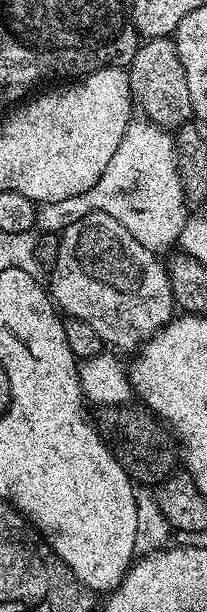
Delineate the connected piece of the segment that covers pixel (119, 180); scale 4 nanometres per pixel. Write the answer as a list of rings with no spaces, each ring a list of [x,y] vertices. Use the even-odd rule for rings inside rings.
[[[131,121],[112,160],[108,160],[108,168],[104,168],[104,176],[100,176],[88,192],[68,198],[70,202],[60,200],[62,206],[49,203],[54,208],[53,212],[48,204],[43,205],[36,218],[37,225],[50,228],[56,218],[72,224],[80,220],[80,216],[95,210],[112,216],[112,220],[120,220],[120,224],[124,224],[124,228],[128,228],[128,232],[132,232],[132,236],[136,236],[136,240],[140,240],[140,244],[149,250],[162,252],[165,246],[173,247],[188,217],[186,193],[182,191],[176,164],[174,134],[152,122]]]

